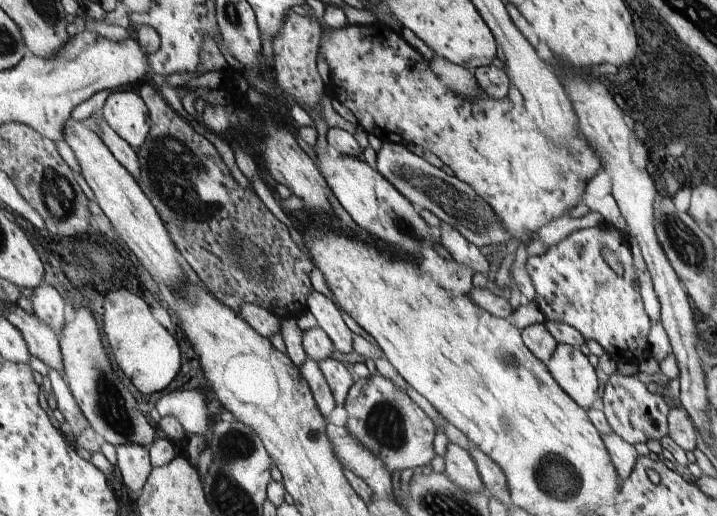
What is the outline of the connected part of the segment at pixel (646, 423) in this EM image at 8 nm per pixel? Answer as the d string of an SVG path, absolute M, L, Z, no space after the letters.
M620 372L612 374L607 383L602 386L604 414L608 426L628 444L644 444L646 440L660 440L669 434L668 414L671 408L660 393L652 393L638 378L623 375Z

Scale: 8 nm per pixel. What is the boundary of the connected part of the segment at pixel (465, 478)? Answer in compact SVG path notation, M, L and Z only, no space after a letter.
M449 442L443 458L445 473L455 484L470 492L484 492L486 489L484 482L480 478L474 459L467 450Z

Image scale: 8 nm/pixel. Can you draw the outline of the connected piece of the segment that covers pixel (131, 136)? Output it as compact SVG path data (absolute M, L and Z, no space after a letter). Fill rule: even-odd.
M129 88L112 91L102 109L103 118L110 128L137 150L151 132L146 101Z

